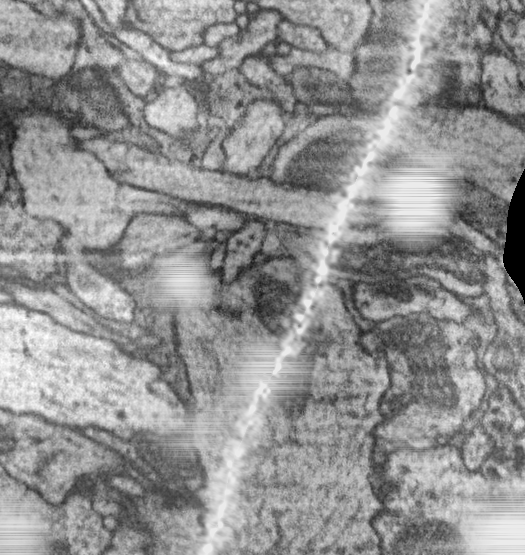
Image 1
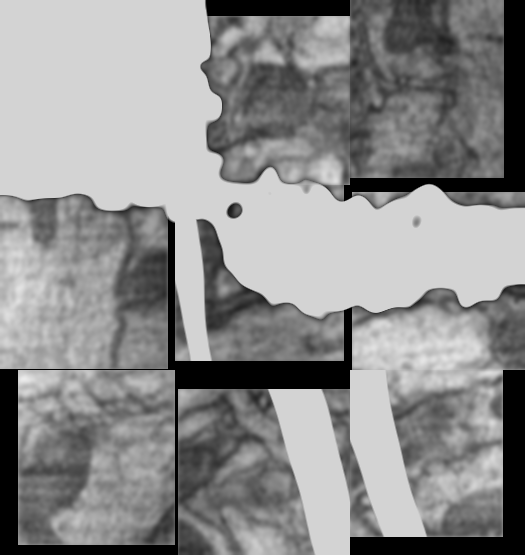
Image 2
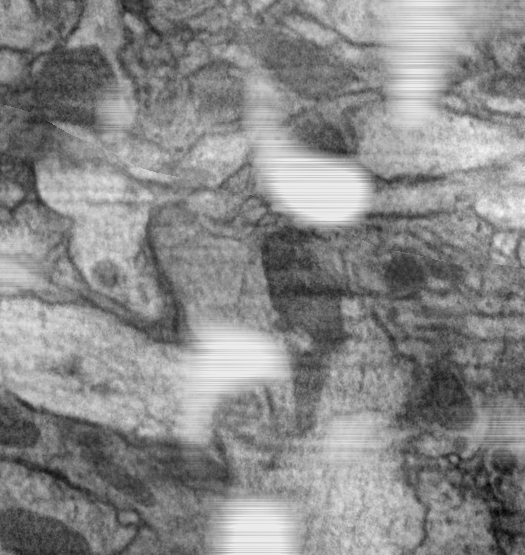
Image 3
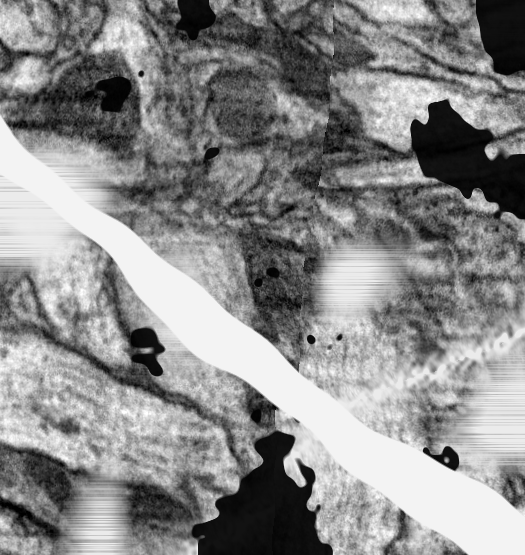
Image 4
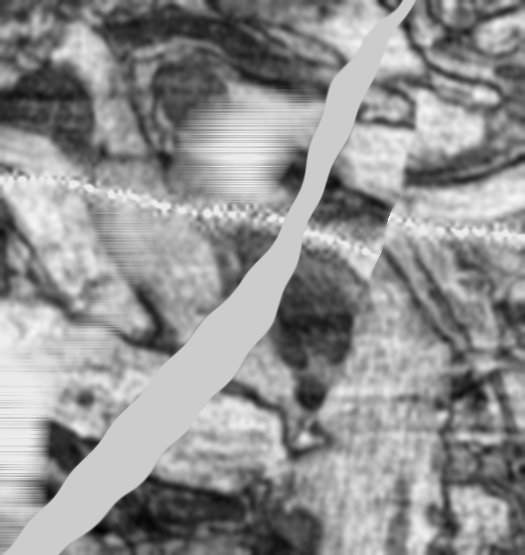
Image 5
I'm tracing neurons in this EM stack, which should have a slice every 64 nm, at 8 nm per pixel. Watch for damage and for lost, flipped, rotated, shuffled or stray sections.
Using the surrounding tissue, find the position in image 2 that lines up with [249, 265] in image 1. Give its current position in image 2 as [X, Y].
[87, 437]

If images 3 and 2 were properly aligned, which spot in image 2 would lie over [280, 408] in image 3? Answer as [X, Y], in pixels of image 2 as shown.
[69, 220]

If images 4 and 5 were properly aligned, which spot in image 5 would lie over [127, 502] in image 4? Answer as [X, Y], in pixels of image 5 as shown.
[187, 505]

